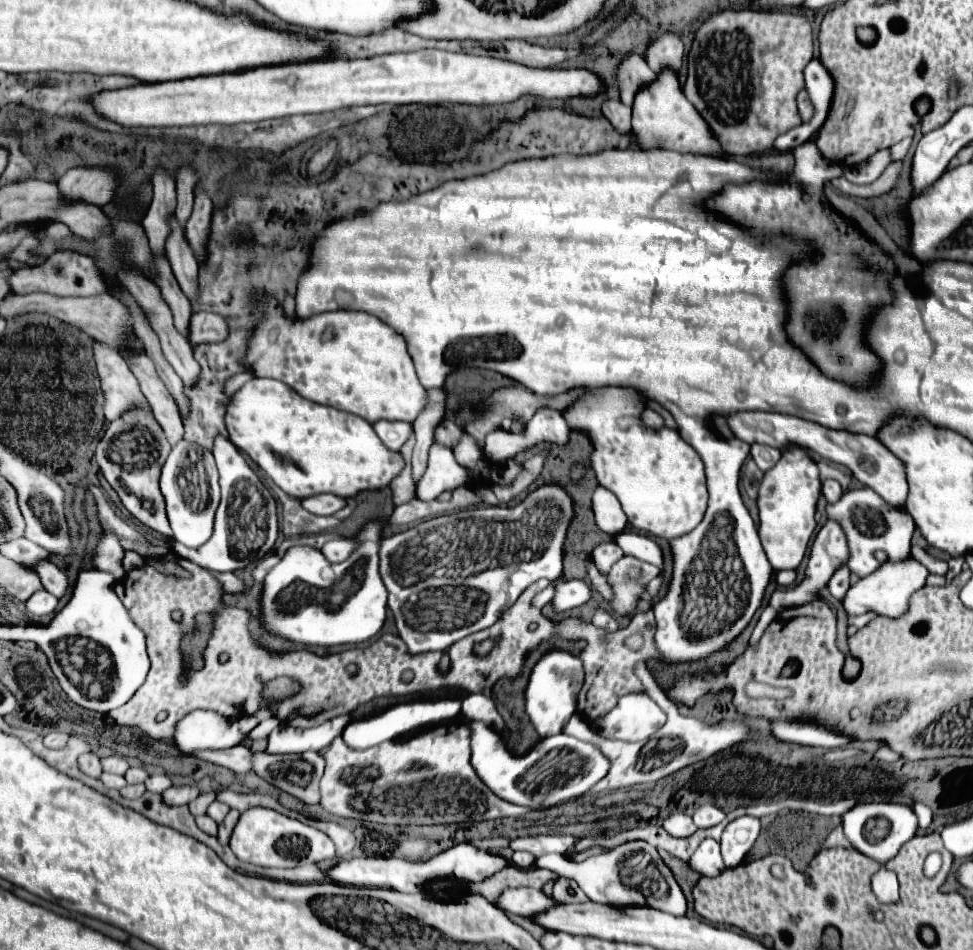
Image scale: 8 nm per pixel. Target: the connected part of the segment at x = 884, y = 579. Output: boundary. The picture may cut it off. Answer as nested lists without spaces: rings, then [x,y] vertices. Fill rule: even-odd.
[[[913,556],[899,560],[899,562],[883,562],[881,568],[871,572],[865,578],[859,578],[855,584],[851,584],[849,592],[843,598],[843,608],[847,610],[849,616],[865,614],[865,612],[875,612],[879,616],[889,616],[889,618],[899,618],[907,612],[909,608],[909,598],[913,592],[921,590],[925,586],[925,580],[929,576],[929,570],[917,562]]]

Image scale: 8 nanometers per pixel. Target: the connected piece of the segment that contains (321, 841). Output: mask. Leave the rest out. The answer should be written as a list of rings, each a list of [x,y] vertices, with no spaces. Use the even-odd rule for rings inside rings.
[[[271,808],[245,810],[233,830],[229,846],[241,862],[263,868],[295,868],[299,864],[315,864],[327,858],[335,858],[335,846],[327,834]]]

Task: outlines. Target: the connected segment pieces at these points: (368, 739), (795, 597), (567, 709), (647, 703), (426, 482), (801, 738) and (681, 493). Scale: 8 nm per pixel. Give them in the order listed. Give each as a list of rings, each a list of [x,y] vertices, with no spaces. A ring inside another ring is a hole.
[[[439,698],[439,700],[413,700],[413,702],[405,702],[405,704],[397,704],[397,706],[391,706],[379,714],[373,714],[365,720],[355,720],[351,722],[341,738],[345,740],[345,744],[353,750],[365,750],[365,748],[371,748],[371,746],[377,746],[385,740],[393,740],[393,738],[399,738],[403,734],[409,734],[421,726],[429,726],[429,724],[439,724],[443,720],[451,720],[451,716],[457,716],[461,704],[459,700],[453,700],[453,698]]]
[[[829,520],[815,536],[815,542],[811,546],[811,558],[809,558],[809,566],[807,566],[807,578],[793,590],[775,590],[769,598],[769,604],[781,612],[785,608],[793,608],[793,606],[799,606],[799,604],[805,604],[805,602],[811,602],[811,600],[817,600],[817,594],[823,586],[827,586],[829,582],[829,576],[847,562],[847,556],[849,556],[849,548],[847,548],[847,540],[845,540],[845,534],[841,530],[841,526],[833,520]]]
[[[553,650],[535,664],[527,684],[525,698],[527,698],[527,714],[541,738],[559,734],[563,730],[563,726],[569,722],[569,718],[577,708],[577,694],[581,686],[583,686],[583,664],[577,656],[565,650]]]
[[[627,694],[593,730],[613,740],[645,740],[665,724],[665,712],[647,694]]]
[[[433,440],[427,458],[427,470],[415,486],[417,500],[435,500],[445,490],[455,490],[469,482],[467,470],[459,466],[453,452]]]
[[[777,722],[773,724],[773,734],[783,742],[797,742],[809,746],[823,746],[823,748],[841,748],[851,742],[847,736],[839,736],[833,730],[819,726],[817,722]]]
[[[621,386],[585,388],[585,392],[573,404],[569,404],[561,414],[565,416],[569,430],[581,430],[589,436],[593,446],[589,462],[595,472],[595,478],[599,486],[611,490],[617,496],[617,500],[623,506],[623,512],[629,518],[629,524],[657,538],[673,540],[677,536],[691,532],[703,520],[708,503],[705,466],[703,466],[703,460],[699,460],[699,454],[695,452],[695,448],[689,446],[679,436],[677,430],[669,430],[665,426],[659,430],[653,430],[643,424],[641,412],[645,410],[645,404],[647,404],[647,398],[633,388],[621,388]]]

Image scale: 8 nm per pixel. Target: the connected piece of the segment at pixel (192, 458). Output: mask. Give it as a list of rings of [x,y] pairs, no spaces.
[[[179,440],[161,468],[159,480],[161,494],[165,496],[165,512],[173,530],[173,538],[189,548],[203,546],[213,532],[213,518],[219,506],[219,474],[213,454],[199,444]]]

